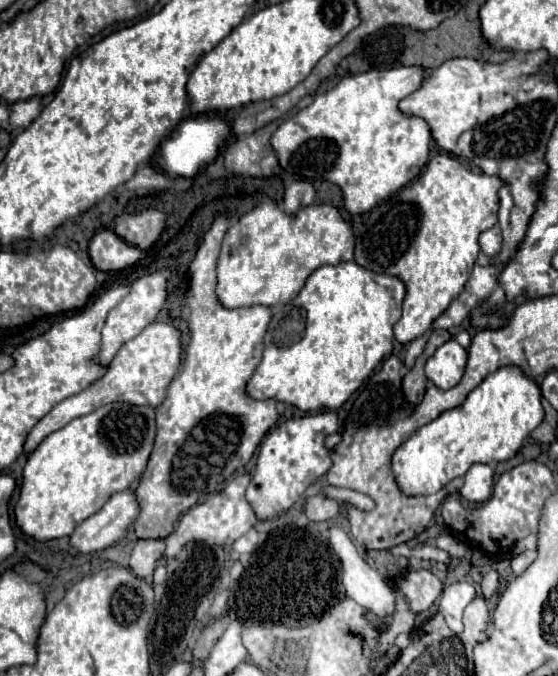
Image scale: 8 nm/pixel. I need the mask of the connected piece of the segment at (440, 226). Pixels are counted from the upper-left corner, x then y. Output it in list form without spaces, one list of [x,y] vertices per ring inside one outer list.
[[[439,153],[427,163],[419,179],[373,207],[371,213],[363,213],[351,219],[355,235],[355,263],[373,273],[395,275],[405,283],[407,295],[403,299],[403,315],[393,327],[393,335],[399,343],[409,343],[421,337],[431,327],[431,323],[449,307],[449,303],[463,291],[479,253],[477,237],[497,223],[497,189],[501,185],[501,179],[473,172],[462,165],[457,157]]]

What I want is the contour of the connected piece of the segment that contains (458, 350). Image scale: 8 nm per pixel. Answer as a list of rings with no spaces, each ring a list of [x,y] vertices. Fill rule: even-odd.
[[[449,339],[427,359],[425,373],[439,389],[451,389],[463,377],[465,363],[467,351],[455,339]]]

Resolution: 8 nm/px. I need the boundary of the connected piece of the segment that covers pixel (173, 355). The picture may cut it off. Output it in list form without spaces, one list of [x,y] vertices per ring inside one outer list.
[[[151,323],[141,331],[137,337],[127,341],[113,361],[109,363],[107,373],[97,379],[93,385],[89,385],[85,391],[71,395],[63,403],[55,405],[27,435],[23,453],[31,453],[49,433],[65,427],[71,419],[87,415],[95,411],[101,405],[123,401],[123,403],[133,403],[133,405],[149,405],[149,407],[159,407],[167,395],[167,387],[175,373],[179,371],[181,365],[181,341],[179,341],[179,331],[171,327],[169,323]]]

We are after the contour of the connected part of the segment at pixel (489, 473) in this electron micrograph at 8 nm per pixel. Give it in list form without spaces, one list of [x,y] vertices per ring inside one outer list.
[[[477,463],[465,475],[465,485],[461,487],[461,495],[471,503],[483,503],[493,493],[493,469],[489,465]]]

